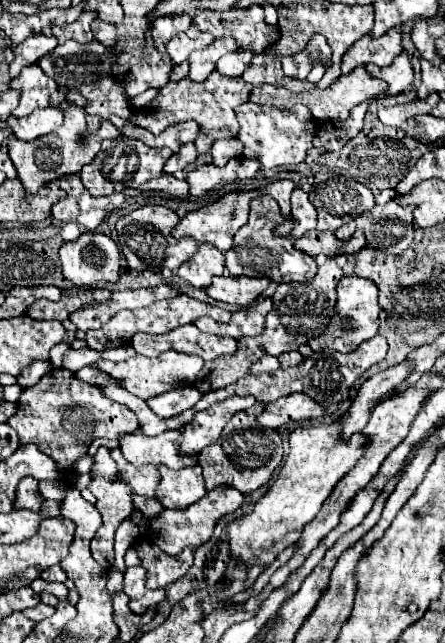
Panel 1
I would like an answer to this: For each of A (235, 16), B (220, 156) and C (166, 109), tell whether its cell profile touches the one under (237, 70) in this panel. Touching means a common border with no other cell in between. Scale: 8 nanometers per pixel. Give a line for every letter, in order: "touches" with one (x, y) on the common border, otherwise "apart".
A: touches (248, 49)
B: apart
C: touches (226, 75)

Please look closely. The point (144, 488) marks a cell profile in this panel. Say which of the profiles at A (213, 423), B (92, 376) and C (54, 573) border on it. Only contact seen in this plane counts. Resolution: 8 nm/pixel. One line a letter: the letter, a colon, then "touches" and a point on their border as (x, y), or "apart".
A: apart
B: apart
C: apart

